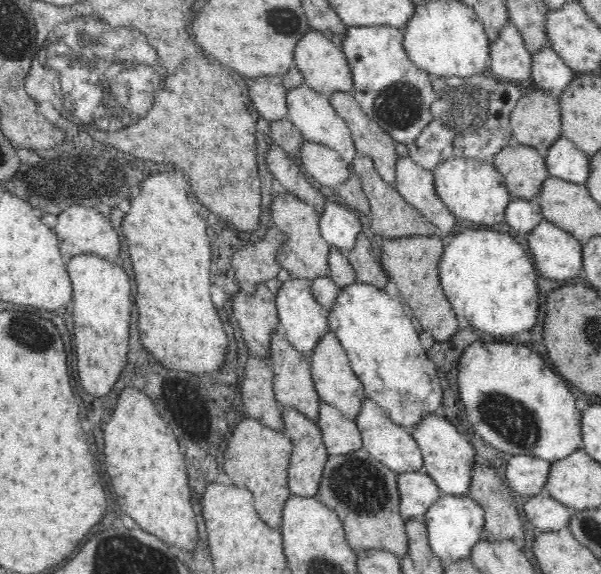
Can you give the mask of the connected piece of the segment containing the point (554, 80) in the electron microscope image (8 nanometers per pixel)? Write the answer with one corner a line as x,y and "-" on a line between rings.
541,47
531,55
531,79
544,91
557,93
576,73
557,55
552,47

